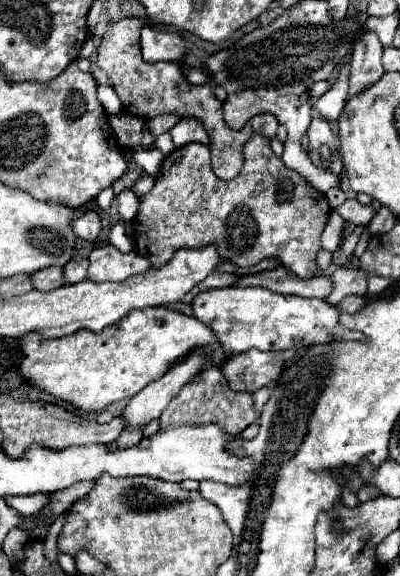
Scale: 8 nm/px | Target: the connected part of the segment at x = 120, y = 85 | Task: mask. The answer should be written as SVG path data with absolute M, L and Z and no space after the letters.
M129 17L119 19L109 25L109 29L103 33L99 49L97 49L97 65L107 73L111 87L117 95L121 95L123 109L131 115L153 119L155 115L173 113L181 119L197 119L205 131L209 133L209 149L211 149L211 161L213 165L219 165L219 169L213 169L213 173L219 179L233 179L243 165L241 149L245 141L253 133L261 133L265 137L275 137L277 133L277 119L269 113L257 115L247 121L245 129L229 129L223 121L223 103L215 97L213 85L191 85L179 71L177 63L145 63L141 59L141 47L139 47L139 35L143 27L143 19Z

